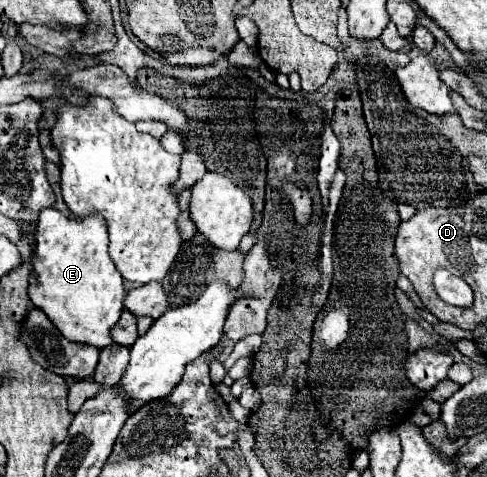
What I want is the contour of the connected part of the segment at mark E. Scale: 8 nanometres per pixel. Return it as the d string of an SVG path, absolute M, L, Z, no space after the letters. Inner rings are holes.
M55 207L41 211L35 229L33 269L29 273L29 299L55 323L55 327L65 339L95 345L97 349L103 349L113 343L109 337L109 329L117 323L125 299L123 277L113 265L107 247L107 223L99 213L87 217L65 217Z

